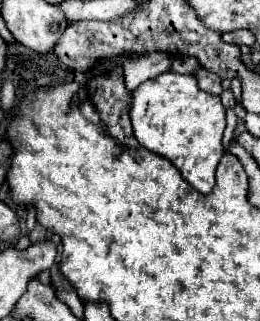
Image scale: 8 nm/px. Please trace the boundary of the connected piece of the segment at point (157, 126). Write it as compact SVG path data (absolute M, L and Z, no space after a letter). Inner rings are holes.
M166 71L142 83L132 91L130 123L134 137L142 147L166 157L196 191L212 191L214 171L224 155L220 139L226 127L226 111L220 97L214 97L196 85L194 75Z

